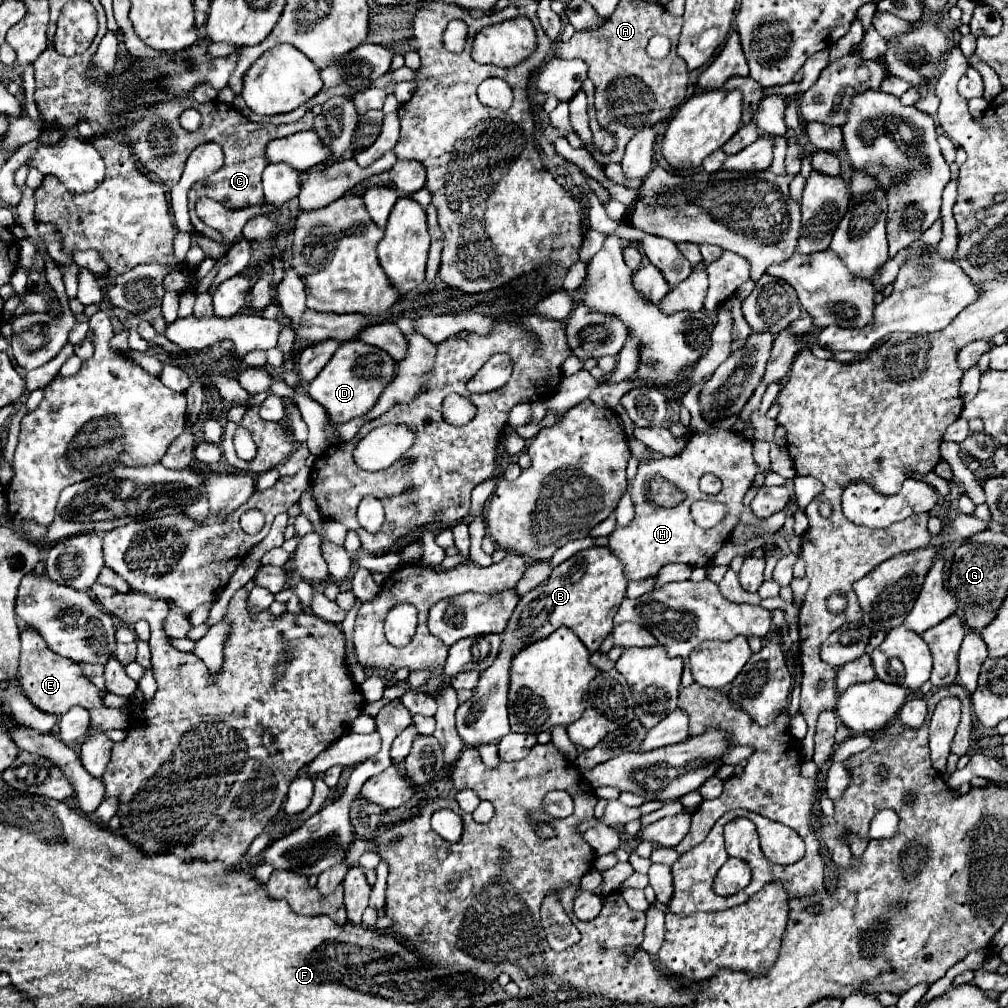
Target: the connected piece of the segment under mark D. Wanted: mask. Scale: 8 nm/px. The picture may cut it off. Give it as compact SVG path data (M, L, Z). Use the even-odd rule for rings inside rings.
M361 340L343 342L335 350L327 366L309 384L309 396L329 412L331 422L343 424L357 416L367 414L375 406L383 388L393 380L393 376L395 376L395 360L389 354L385 354L385 350L369 346Z

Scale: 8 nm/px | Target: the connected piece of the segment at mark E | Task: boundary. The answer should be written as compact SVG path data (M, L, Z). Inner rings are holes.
M23 630L21 632L21 662L19 662L19 682L21 688L25 690L27 696L31 696L31 702L51 714L65 714L73 706L83 706L87 710L93 708L93 718L91 726L101 726L101 728L127 728L129 726L129 712L127 710L109 710L103 706L103 700L99 698L97 686L93 686L89 680L83 678L81 668L69 660L63 658L47 648L43 638L33 630Z

